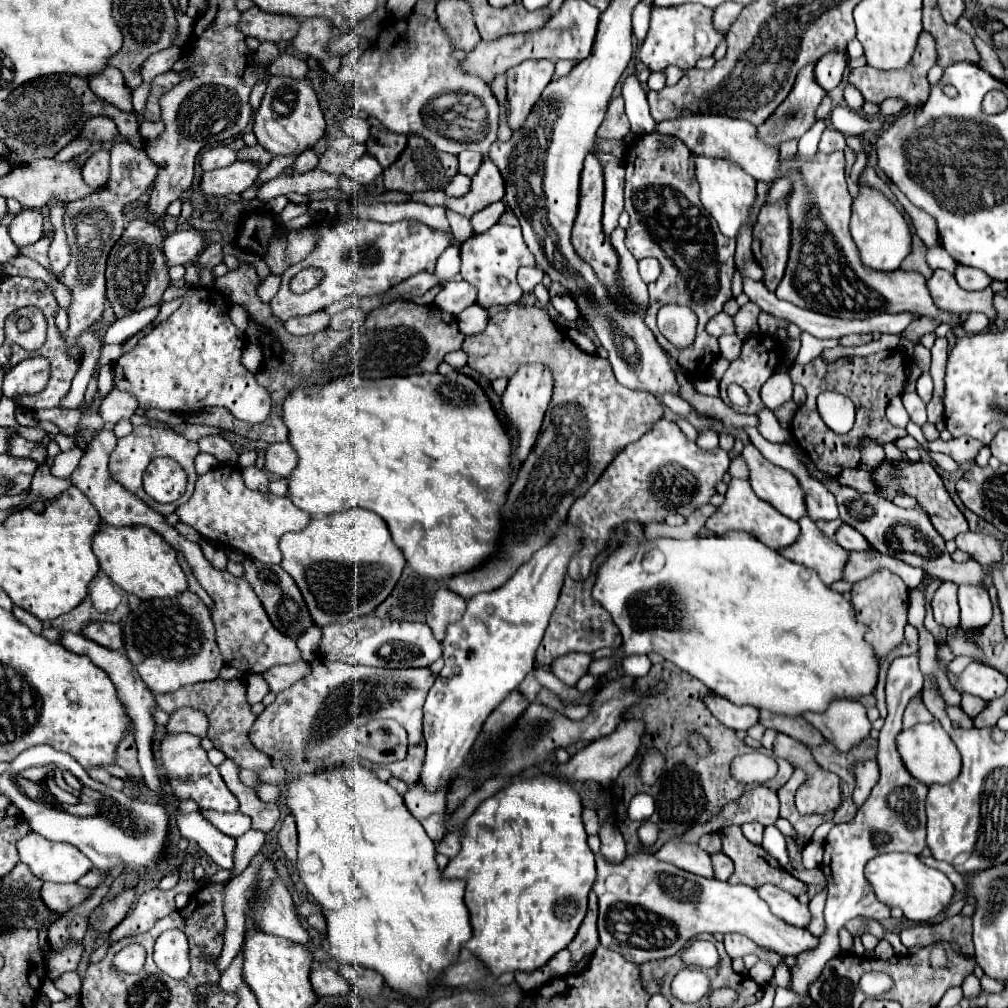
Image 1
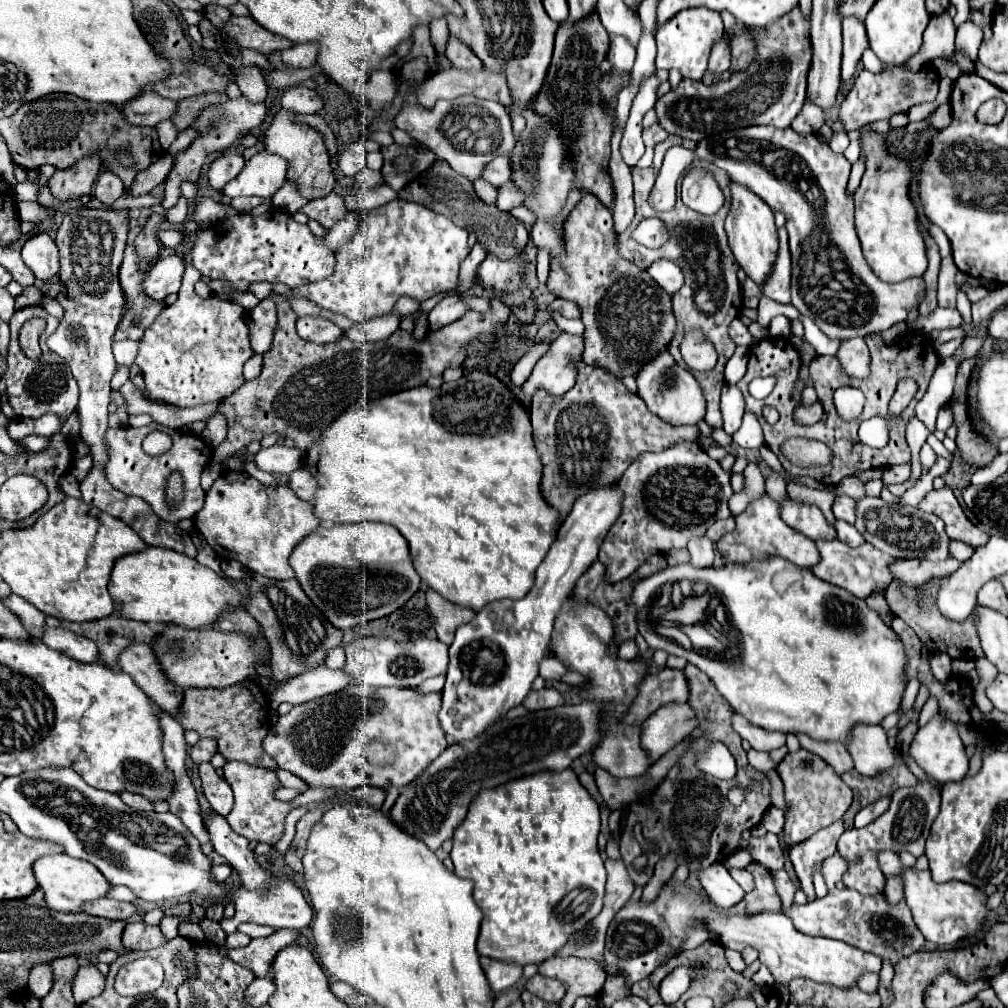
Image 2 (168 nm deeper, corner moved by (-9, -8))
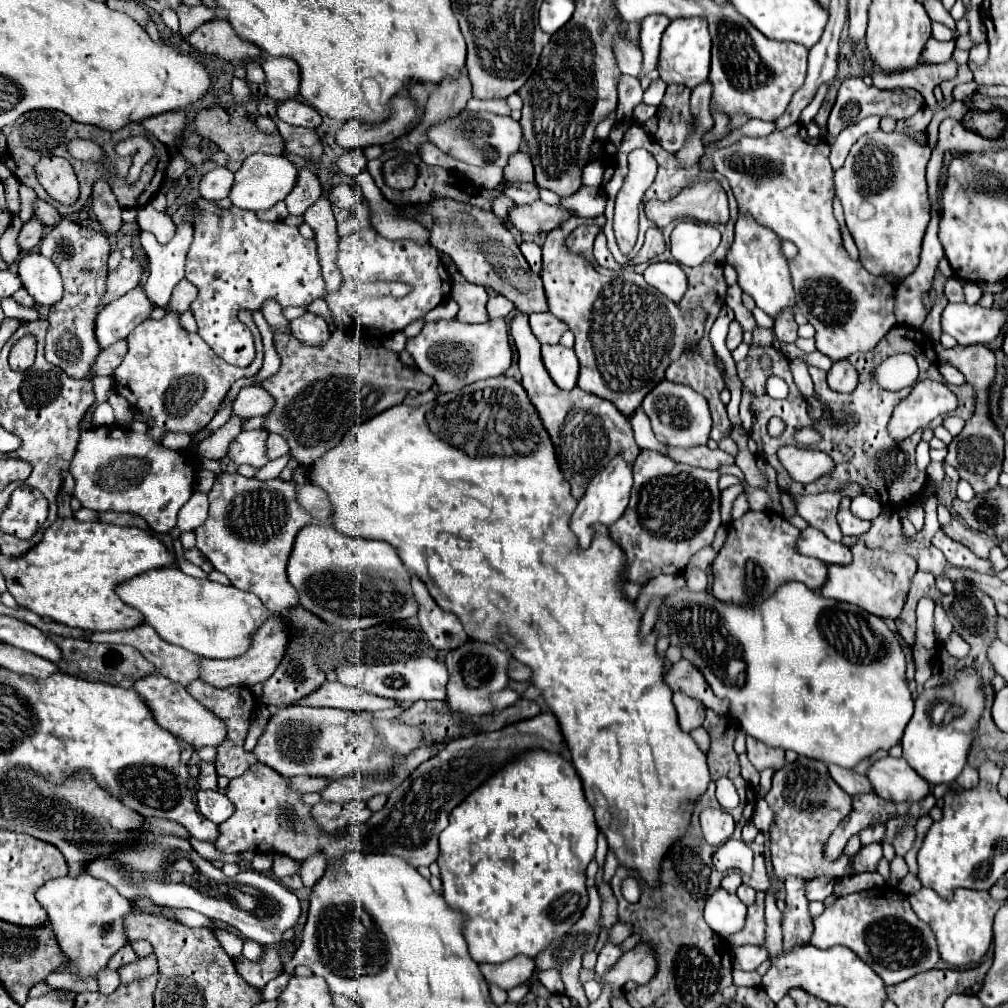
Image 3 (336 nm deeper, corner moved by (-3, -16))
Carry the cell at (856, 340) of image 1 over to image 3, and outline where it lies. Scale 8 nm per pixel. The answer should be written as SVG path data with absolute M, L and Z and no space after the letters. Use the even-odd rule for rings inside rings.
M848 360L832 364L832 370L828 372L828 386L844 394L850 394L856 388L856 370L850 366Z

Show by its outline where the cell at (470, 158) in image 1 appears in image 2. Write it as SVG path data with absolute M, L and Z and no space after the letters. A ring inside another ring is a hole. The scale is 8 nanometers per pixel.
M496 156L494 160L490 160L486 164L486 168L482 170L482 176L486 182L494 184L494 186L500 186L504 182L510 182L510 168L508 168L508 158L506 156Z

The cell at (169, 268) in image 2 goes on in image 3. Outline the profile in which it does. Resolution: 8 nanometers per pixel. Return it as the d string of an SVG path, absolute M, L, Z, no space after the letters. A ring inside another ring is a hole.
M136 286L130 294L114 300L110 308L98 314L94 324L94 334L100 348L108 348L118 340L124 340L138 324L142 324L152 312L154 304L146 298L144 288Z

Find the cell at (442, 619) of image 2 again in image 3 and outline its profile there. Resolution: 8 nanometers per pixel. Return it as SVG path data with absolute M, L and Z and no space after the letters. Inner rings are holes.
M412 574L412 590L414 590L414 596L420 604L420 610L418 610L420 626L436 650L448 652L448 650L454 650L468 640L458 616L444 612L432 600L432 596L430 596L428 588L422 584L422 580L414 574Z

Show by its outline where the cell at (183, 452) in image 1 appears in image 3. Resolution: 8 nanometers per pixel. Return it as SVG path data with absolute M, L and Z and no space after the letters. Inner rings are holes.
M98 426L90 428L88 432L82 434L76 456L70 464L70 472L76 480L72 496L80 500L84 508L96 510L96 512L130 512L142 516L154 532L166 534L174 528L176 524L176 514L178 510L190 500L194 492L194 478L196 478L196 466L194 458L178 452L164 448L162 444L156 444L150 440L146 434L136 434L132 430L124 430L120 426Z

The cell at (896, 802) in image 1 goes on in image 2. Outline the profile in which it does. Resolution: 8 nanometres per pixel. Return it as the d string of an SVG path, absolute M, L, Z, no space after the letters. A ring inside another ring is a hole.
M918 782L916 786L902 786L902 788L896 788L894 794L892 794L892 802L890 802L890 808L888 812L884 812L882 816L878 816L872 824L868 824L866 828L852 828L850 832L844 832L838 840L838 852L848 860L848 870L844 872L842 876L842 882L846 888L850 890L856 890L864 896L878 896L882 894L882 870L878 866L878 854L884 852L884 850L890 850L890 852L910 852L914 854L916 858L924 854L924 844L928 840L928 834L930 834L930 826L934 822L934 818L938 816L940 812L940 790L930 784L930 782Z

